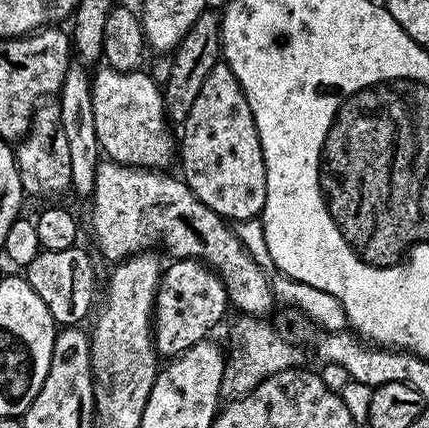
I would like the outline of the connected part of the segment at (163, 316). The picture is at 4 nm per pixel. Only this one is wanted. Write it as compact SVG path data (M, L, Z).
M171 260L168 265L159 278L153 331L156 353L163 358L174 358L212 335L211 331L229 312L229 301L221 278L200 260Z

